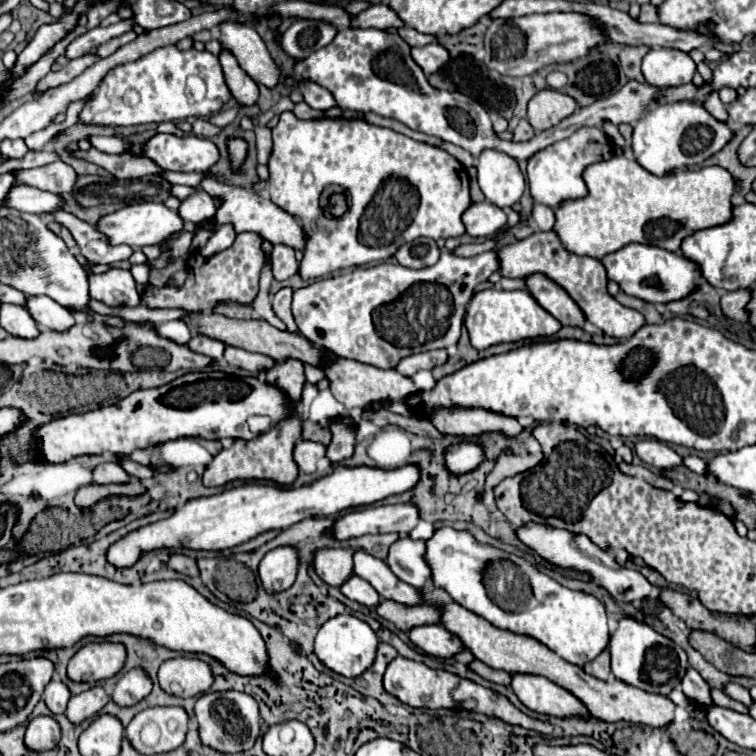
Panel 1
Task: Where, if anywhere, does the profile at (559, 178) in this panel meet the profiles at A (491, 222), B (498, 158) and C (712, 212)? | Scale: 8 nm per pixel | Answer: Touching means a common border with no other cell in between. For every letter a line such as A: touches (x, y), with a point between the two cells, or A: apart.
A: apart
B: touches (526, 182)
C: touches (585, 182)

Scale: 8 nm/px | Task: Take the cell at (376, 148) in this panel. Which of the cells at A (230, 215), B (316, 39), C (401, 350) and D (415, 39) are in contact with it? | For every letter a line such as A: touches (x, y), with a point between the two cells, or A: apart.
A: touches (289, 214)
B: apart
C: touches (350, 269)
D: apart

